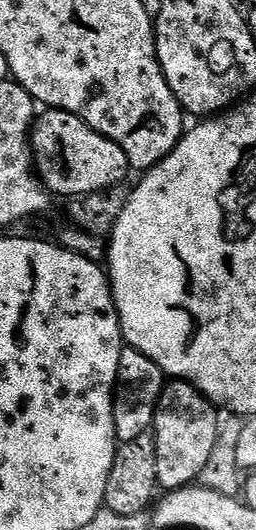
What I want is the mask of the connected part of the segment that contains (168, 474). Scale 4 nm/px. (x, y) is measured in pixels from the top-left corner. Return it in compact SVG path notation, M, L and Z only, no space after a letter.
M171 381L164 386L153 424L157 445L157 481L164 492L190 487L198 480L209 457L212 457L220 424L221 415L215 404L205 398L192 383Z

